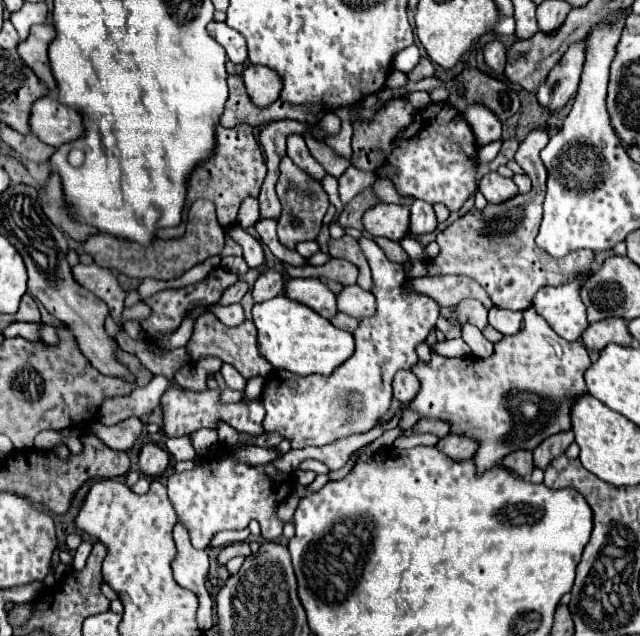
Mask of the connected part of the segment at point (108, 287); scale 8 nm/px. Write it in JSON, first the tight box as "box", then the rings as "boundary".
{"box":[73,263,125,325],"boundary":[[[97,263],[75,265],[73,275],[85,289],[89,289],[91,293],[95,293],[99,299],[107,303],[111,317],[115,319],[117,325],[121,325],[119,319],[121,319],[123,301],[125,301],[125,289],[119,285],[117,277],[109,269],[99,267]]]}

